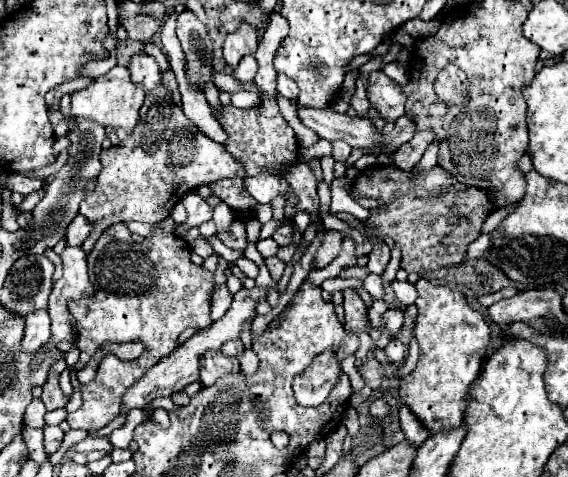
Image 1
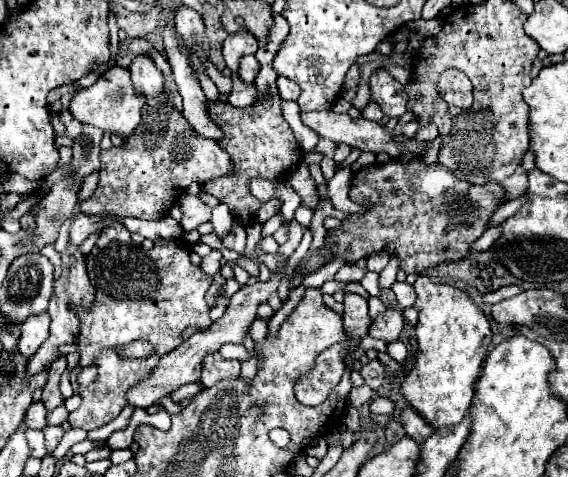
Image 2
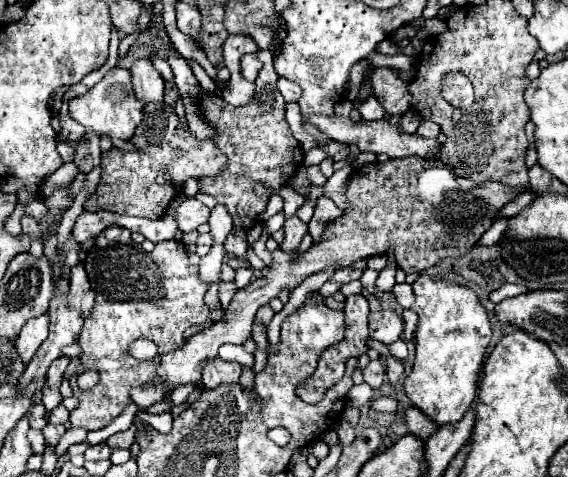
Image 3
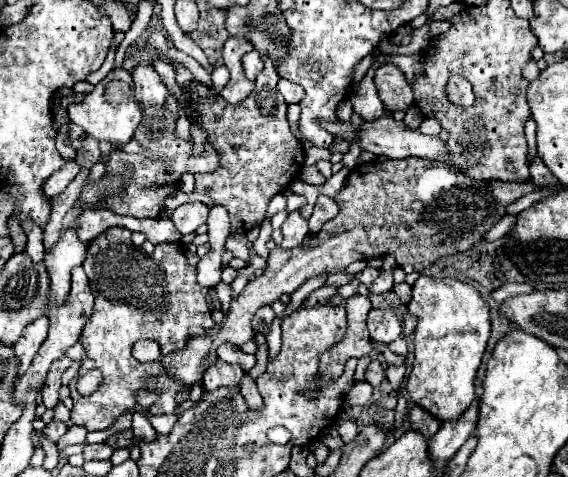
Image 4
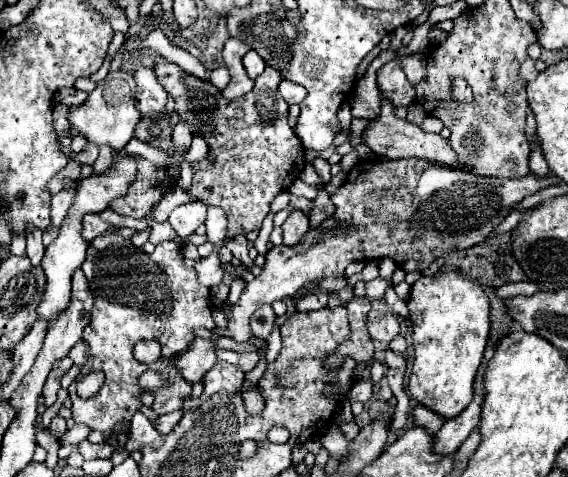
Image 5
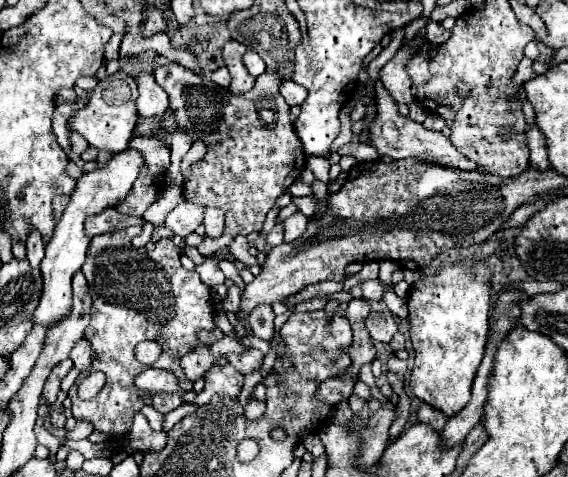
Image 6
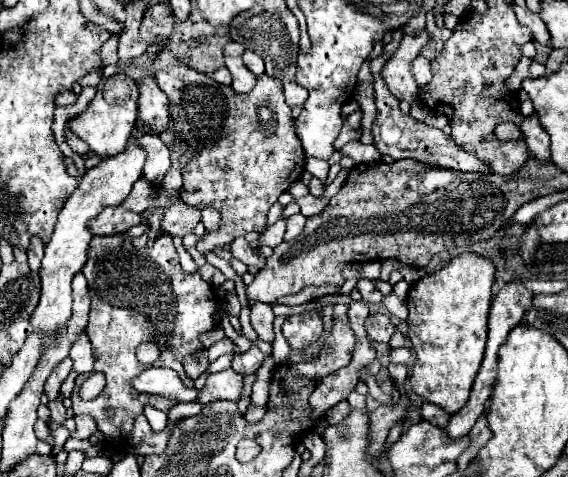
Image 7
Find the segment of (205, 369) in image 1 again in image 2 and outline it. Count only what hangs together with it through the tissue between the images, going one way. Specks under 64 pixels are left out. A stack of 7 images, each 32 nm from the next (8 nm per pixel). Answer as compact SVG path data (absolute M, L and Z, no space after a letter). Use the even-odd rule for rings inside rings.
M214 352L212 356L204 358L202 364L202 378L200 382L204 386L212 386L222 378L236 378L240 374L240 362L238 360L226 360L220 356L220 352Z

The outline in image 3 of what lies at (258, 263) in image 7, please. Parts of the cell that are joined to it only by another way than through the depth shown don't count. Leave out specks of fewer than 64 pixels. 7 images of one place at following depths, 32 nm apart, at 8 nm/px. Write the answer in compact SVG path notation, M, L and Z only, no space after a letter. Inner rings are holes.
M232 228L232 232L224 240L224 248L228 252L234 252L238 258L246 258L246 232L234 232Z

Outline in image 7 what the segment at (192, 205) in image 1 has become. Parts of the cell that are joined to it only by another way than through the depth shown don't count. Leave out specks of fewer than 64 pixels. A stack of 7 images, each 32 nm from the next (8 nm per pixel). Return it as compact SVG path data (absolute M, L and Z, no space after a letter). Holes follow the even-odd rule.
M176 198L176 204L174 206L170 206L168 210L166 210L166 214L164 214L164 220L166 220L166 224L164 224L164 220L162 220L162 230L164 232L168 232L170 236L186 236L186 234L190 234L194 228L196 228L196 224L200 222L200 208L194 208L194 206L188 206L188 204L184 204L182 200Z

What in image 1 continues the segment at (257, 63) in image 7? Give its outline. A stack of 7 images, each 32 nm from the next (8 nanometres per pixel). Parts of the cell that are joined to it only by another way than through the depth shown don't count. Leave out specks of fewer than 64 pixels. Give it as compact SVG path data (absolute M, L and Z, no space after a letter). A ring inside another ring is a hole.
M244 56L244 58L240 60L240 64L234 68L232 76L234 76L236 80L240 80L240 82L252 82L256 70L258 70L258 64L256 64L254 56Z

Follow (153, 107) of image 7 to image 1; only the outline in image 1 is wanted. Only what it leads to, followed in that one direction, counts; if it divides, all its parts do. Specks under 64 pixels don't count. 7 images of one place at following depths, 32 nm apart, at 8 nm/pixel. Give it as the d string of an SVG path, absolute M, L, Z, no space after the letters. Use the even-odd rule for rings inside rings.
M138 52L132 56L128 70L132 74L132 82L142 84L146 92L150 92L152 88L156 88L162 82L160 68L158 68L156 60L152 60L152 56L148 56L144 52Z

